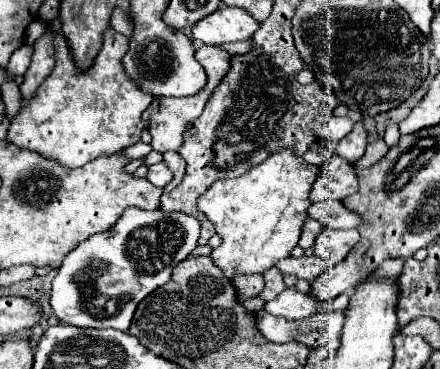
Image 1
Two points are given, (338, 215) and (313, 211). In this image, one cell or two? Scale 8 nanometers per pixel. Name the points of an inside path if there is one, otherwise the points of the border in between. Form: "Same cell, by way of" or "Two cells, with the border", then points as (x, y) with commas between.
Same cell, by way of (326, 211)

